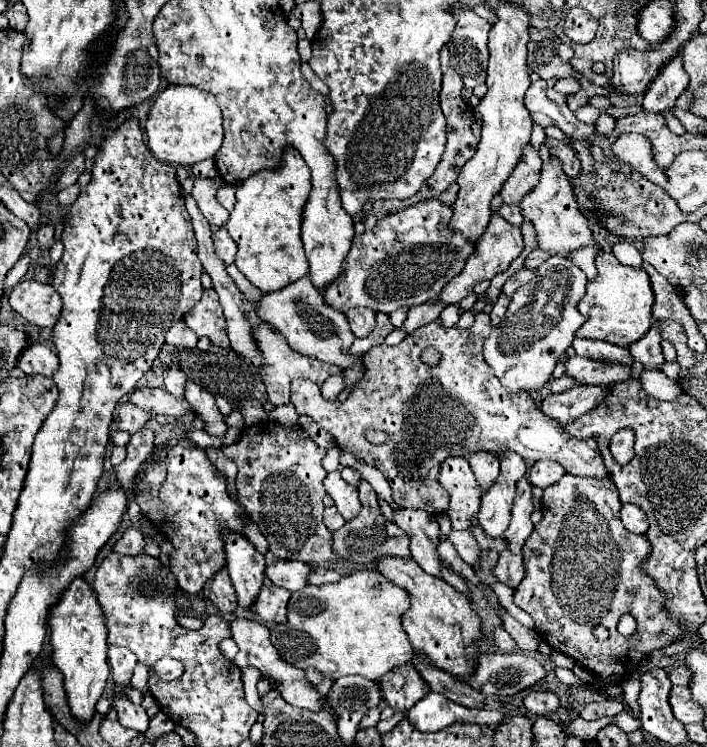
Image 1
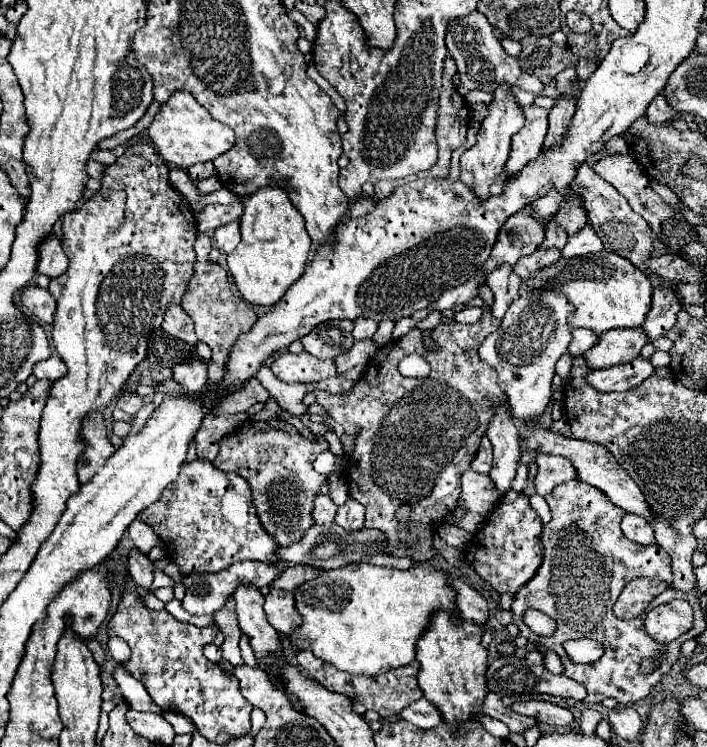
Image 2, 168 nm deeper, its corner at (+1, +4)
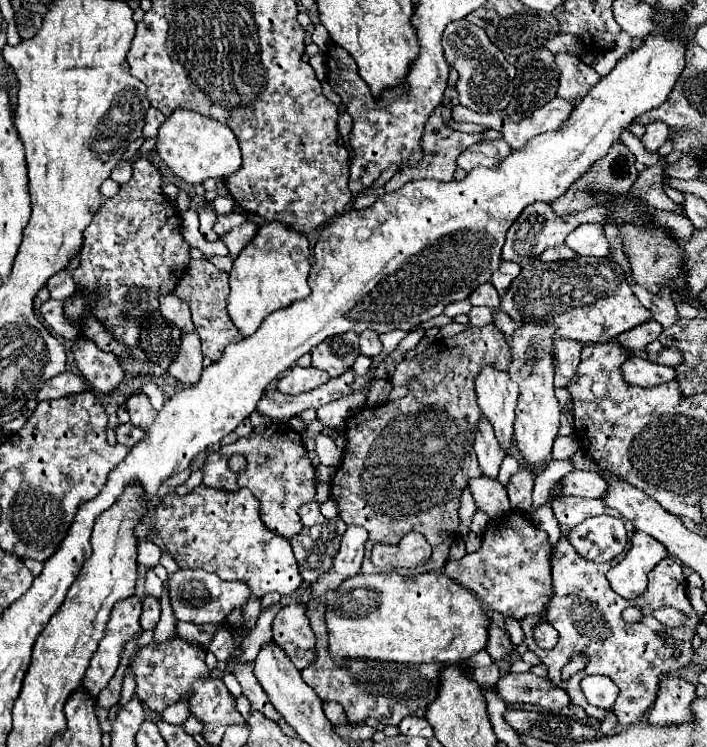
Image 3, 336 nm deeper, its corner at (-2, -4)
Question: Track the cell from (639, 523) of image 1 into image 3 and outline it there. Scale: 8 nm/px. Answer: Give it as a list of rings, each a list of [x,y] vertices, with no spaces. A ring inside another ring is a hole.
[[[636,531],[632,537],[630,551],[616,567],[612,567],[606,573],[606,579],[620,597],[636,599],[646,593],[648,587],[646,575],[666,557],[668,551],[664,551],[664,547],[660,547],[656,539]]]

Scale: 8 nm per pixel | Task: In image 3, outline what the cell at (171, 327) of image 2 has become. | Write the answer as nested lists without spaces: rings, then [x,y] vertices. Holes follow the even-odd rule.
[[[160,293],[160,313],[178,325],[182,331],[194,331],[194,325],[190,321],[190,309],[188,303],[178,299],[174,293]]]

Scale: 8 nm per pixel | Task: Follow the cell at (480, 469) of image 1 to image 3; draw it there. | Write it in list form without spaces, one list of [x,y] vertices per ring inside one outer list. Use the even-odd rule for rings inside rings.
[[[484,415],[480,417],[480,423],[478,423],[474,451],[478,455],[478,463],[480,463],[482,473],[486,477],[496,477],[498,469],[500,469],[500,463],[506,457],[506,453],[502,451],[498,439],[494,437],[494,429]]]

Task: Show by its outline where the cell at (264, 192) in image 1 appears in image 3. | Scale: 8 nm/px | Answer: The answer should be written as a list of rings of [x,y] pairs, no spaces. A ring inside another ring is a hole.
[[[282,223],[260,225],[256,239],[252,239],[252,243],[234,259],[234,267],[230,271],[228,315],[242,337],[250,337],[270,313],[310,295],[306,281],[310,273],[308,255],[308,239],[298,231],[292,231]]]

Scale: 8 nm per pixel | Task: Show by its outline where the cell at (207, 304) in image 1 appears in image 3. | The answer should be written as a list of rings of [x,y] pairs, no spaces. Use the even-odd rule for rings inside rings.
[[[190,259],[184,275],[178,279],[174,289],[174,295],[190,305],[192,323],[202,339],[202,355],[210,357],[212,361],[220,359],[226,345],[238,343],[242,339],[242,335],[236,331],[236,327],[232,327],[228,319],[228,311],[226,311],[228,293],[230,293],[228,273],[214,267],[208,259]]]

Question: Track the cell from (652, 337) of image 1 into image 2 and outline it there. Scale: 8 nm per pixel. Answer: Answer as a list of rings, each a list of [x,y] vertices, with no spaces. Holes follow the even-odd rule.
[[[669,283],[653,291],[653,303],[647,313],[647,319],[643,323],[643,333],[649,337],[649,341],[655,341],[663,337],[677,321],[677,313],[681,309],[679,299],[669,291]]]

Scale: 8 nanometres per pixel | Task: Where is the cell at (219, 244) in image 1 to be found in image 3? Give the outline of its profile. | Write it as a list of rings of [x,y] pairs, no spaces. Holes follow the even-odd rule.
[[[246,221],[246,223],[234,227],[234,229],[230,231],[230,235],[226,235],[226,237],[222,239],[222,241],[226,243],[226,247],[230,249],[230,257],[232,257],[232,259],[236,259],[236,257],[240,255],[240,251],[254,239],[256,231],[258,231],[258,225],[252,223],[252,221]]]

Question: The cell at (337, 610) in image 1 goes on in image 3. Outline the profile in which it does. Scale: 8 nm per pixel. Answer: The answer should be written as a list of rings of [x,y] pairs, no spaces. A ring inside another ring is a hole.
[[[358,573],[340,589],[330,591],[326,599],[330,651],[336,663],[356,657],[396,663],[462,663],[486,647],[492,621],[480,601],[444,573],[414,577]]]

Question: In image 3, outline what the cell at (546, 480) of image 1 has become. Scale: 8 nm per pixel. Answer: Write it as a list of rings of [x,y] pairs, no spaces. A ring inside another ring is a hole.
[[[572,471],[562,479],[562,493],[564,495],[576,495],[576,497],[586,497],[586,499],[602,499],[604,493],[608,491],[608,483],[588,471]]]

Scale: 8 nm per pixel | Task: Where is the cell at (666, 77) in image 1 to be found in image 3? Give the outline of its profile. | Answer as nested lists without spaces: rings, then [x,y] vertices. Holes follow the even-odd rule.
[[[652,123],[646,127],[646,133],[642,135],[642,145],[648,153],[656,153],[668,139],[668,127],[664,127],[664,123]]]

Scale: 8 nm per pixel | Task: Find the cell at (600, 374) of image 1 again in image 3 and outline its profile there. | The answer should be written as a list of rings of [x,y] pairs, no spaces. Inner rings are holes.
[[[654,319],[634,327],[632,331],[624,331],[624,335],[618,335],[616,339],[630,351],[630,353],[636,353],[636,351],[642,351],[648,343],[652,343],[654,339],[658,339],[658,335],[662,333],[662,327],[660,323],[656,323]]]

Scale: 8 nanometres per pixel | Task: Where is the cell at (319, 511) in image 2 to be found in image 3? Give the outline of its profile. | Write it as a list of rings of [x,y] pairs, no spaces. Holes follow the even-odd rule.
[[[310,501],[310,503],[304,503],[300,507],[300,521],[304,527],[312,527],[312,525],[318,525],[318,523],[326,523],[324,515],[320,515],[320,505]]]

